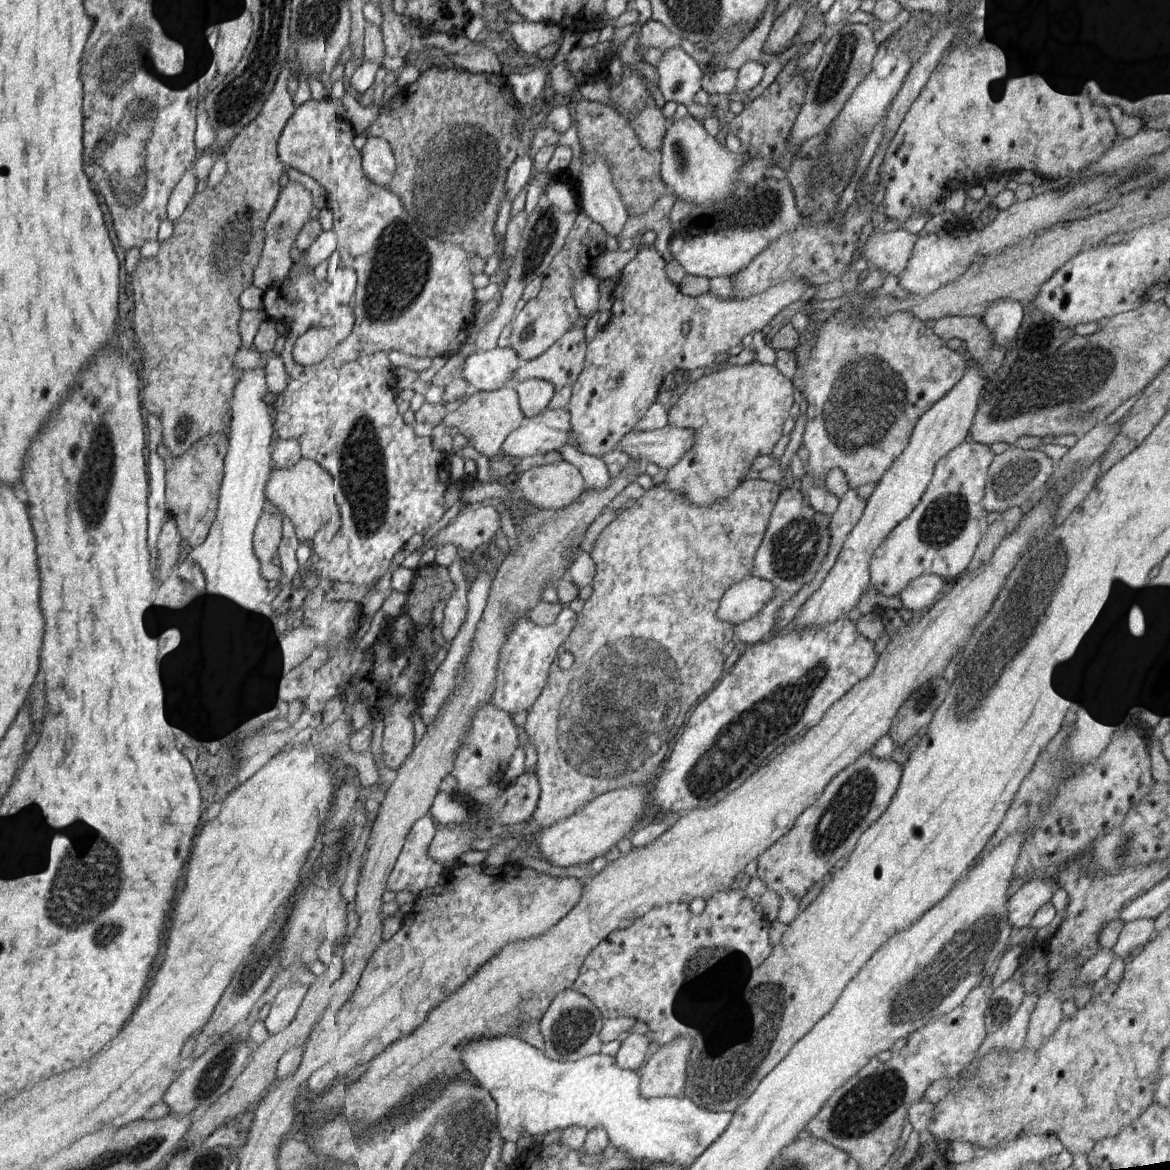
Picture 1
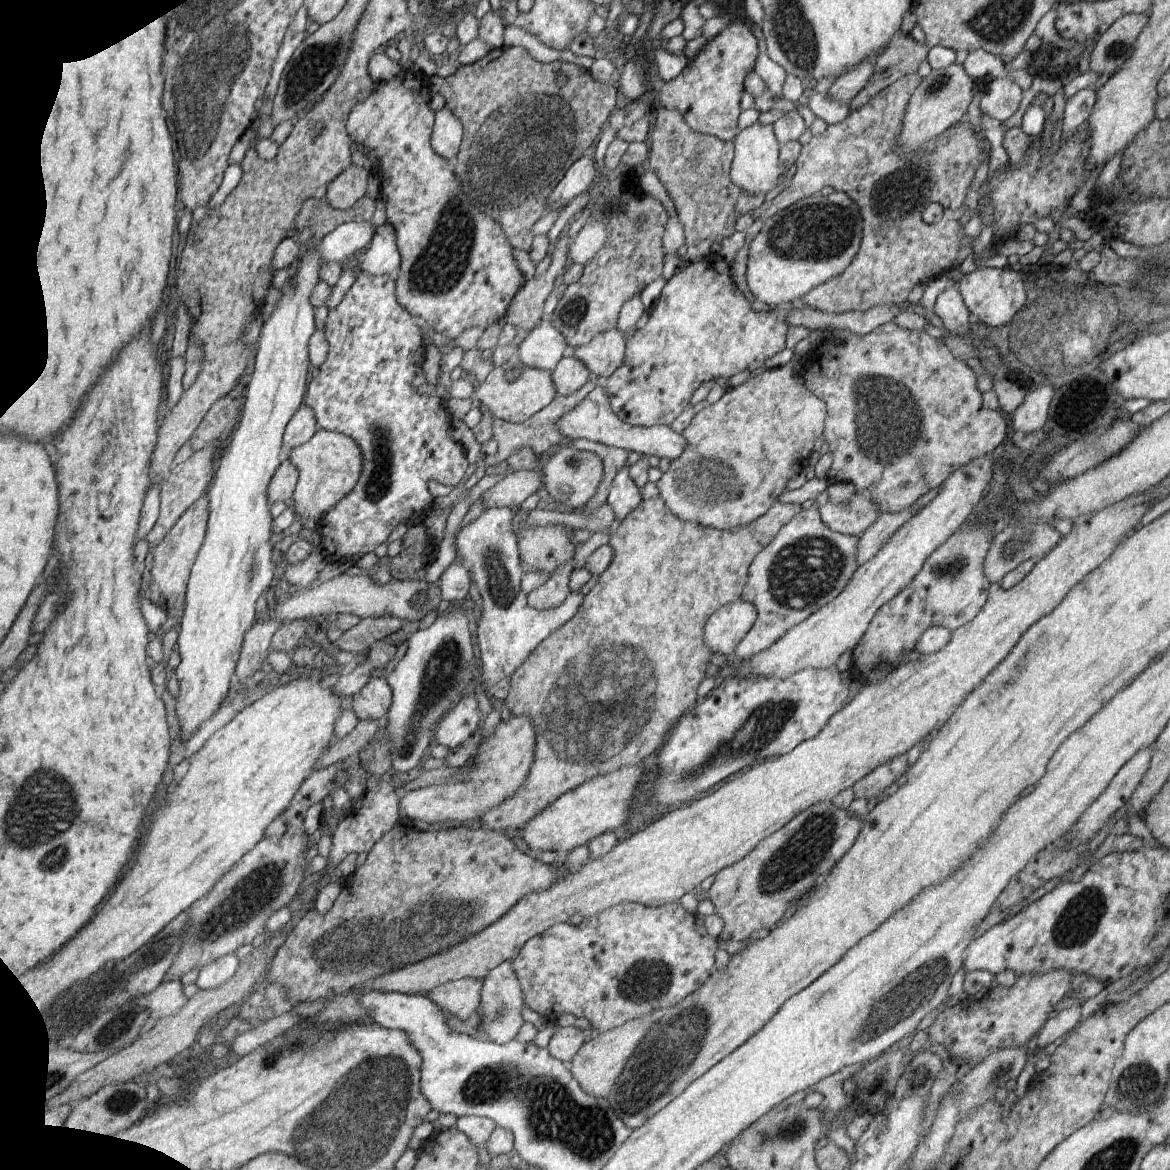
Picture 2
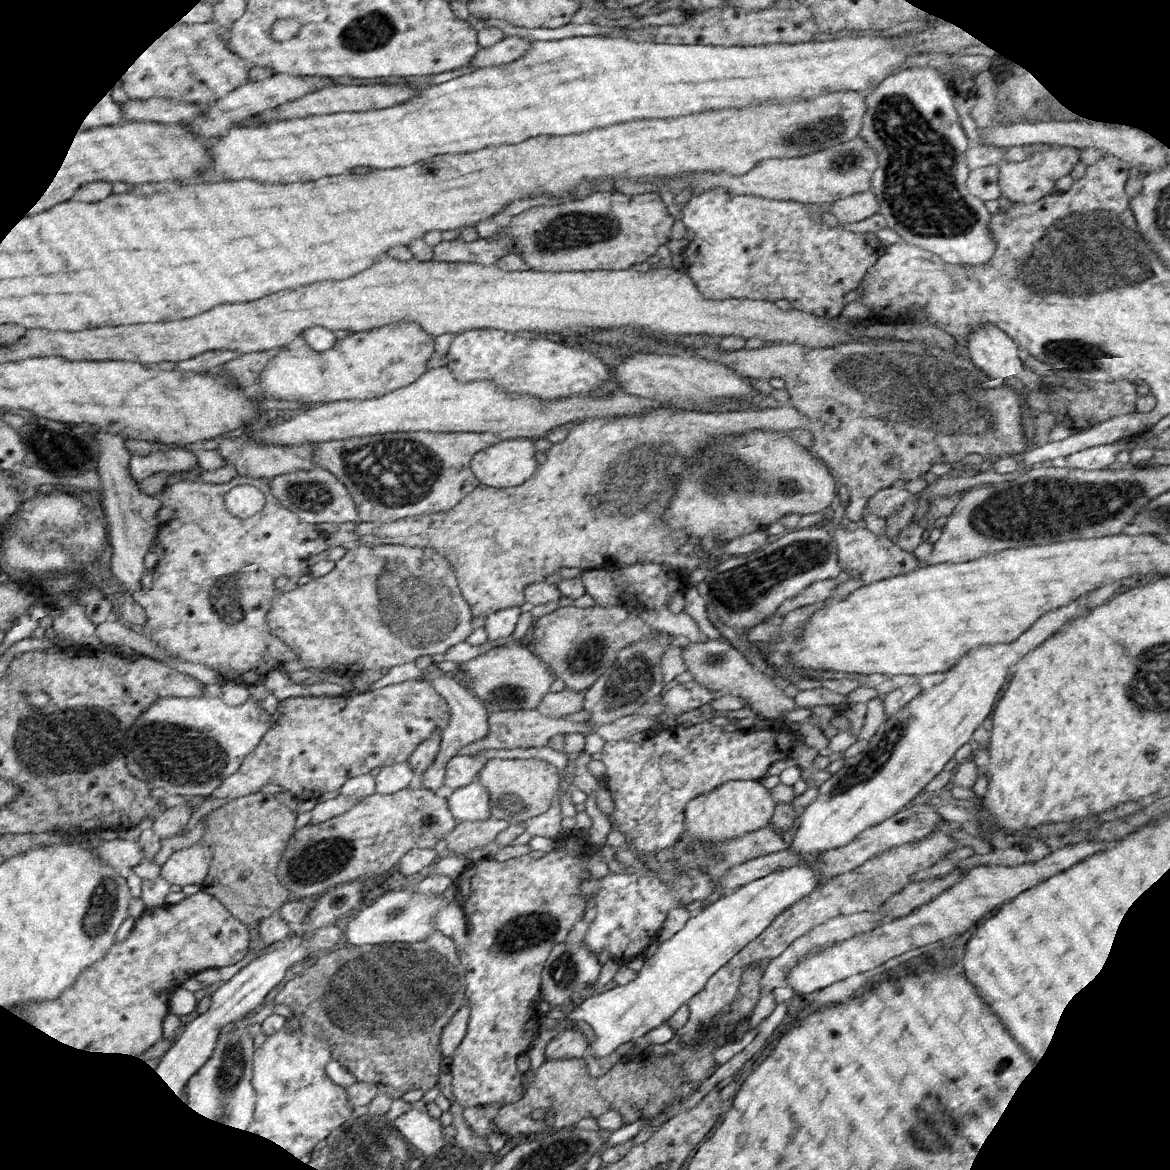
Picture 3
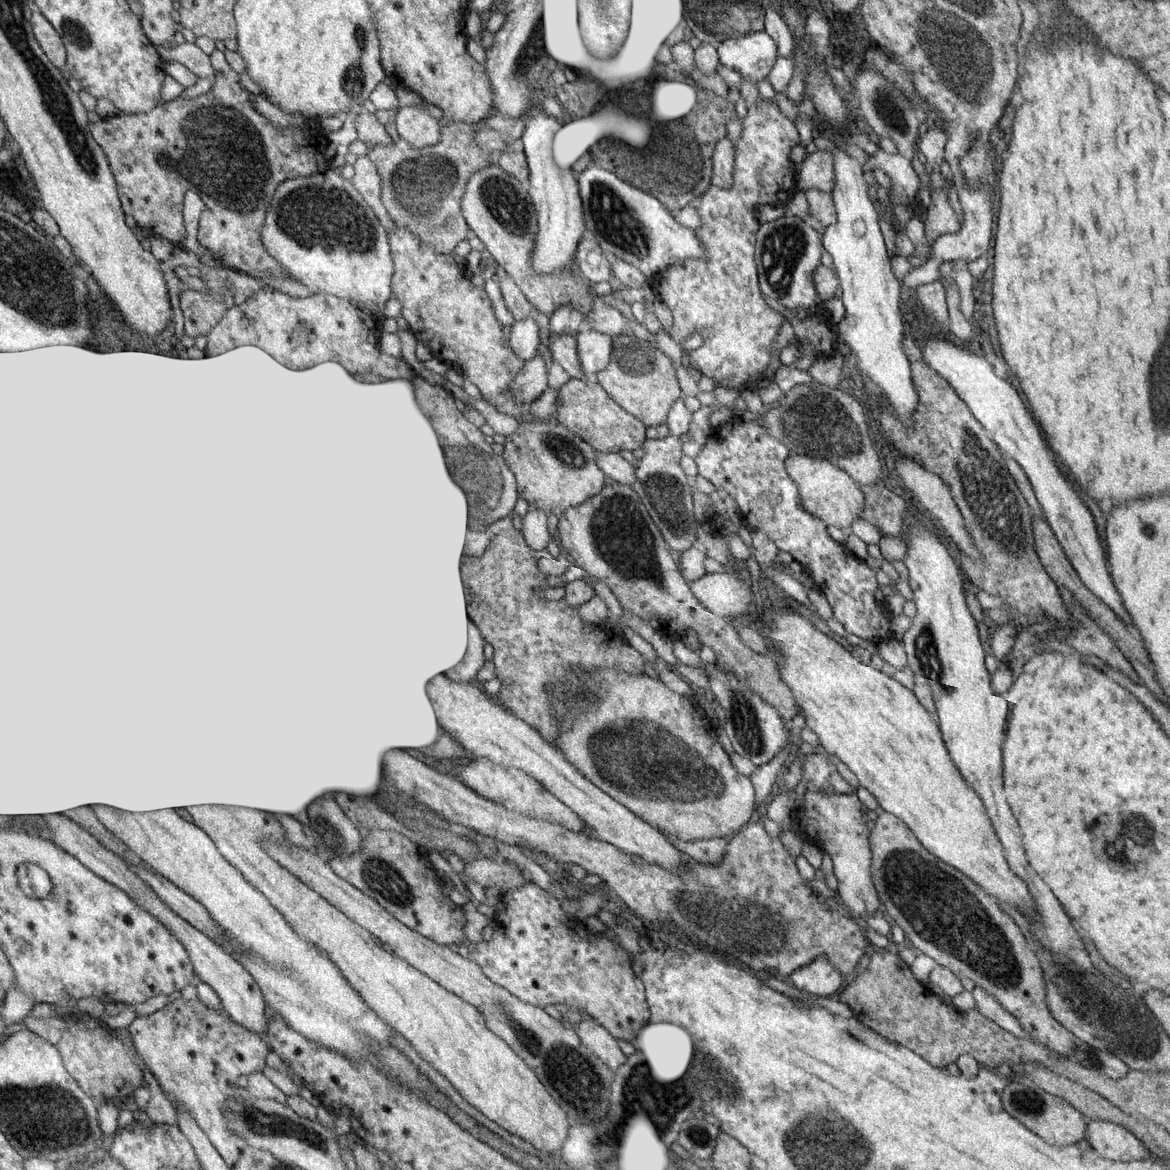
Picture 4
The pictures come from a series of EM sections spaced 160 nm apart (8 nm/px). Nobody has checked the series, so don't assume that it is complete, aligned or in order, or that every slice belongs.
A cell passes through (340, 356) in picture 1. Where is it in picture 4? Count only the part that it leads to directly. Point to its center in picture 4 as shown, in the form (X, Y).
(719, 298)

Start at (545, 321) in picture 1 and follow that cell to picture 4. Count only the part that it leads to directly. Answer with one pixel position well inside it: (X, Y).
(497, 206)

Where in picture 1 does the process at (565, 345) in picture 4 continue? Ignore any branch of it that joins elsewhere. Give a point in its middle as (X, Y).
(534, 395)

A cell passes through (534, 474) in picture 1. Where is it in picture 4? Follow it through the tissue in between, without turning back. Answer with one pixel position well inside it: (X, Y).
(554, 470)

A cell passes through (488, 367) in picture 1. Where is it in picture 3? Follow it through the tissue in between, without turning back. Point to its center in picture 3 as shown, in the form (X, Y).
(471, 801)

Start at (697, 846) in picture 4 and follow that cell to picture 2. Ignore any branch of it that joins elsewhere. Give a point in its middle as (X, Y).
(602, 690)

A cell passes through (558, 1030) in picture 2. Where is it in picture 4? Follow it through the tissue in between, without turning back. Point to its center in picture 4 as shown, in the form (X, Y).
(607, 1047)

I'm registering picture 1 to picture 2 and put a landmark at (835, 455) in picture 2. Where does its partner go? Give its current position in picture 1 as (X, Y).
(810, 425)

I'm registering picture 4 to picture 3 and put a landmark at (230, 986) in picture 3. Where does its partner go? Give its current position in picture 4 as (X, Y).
(510, 61)

